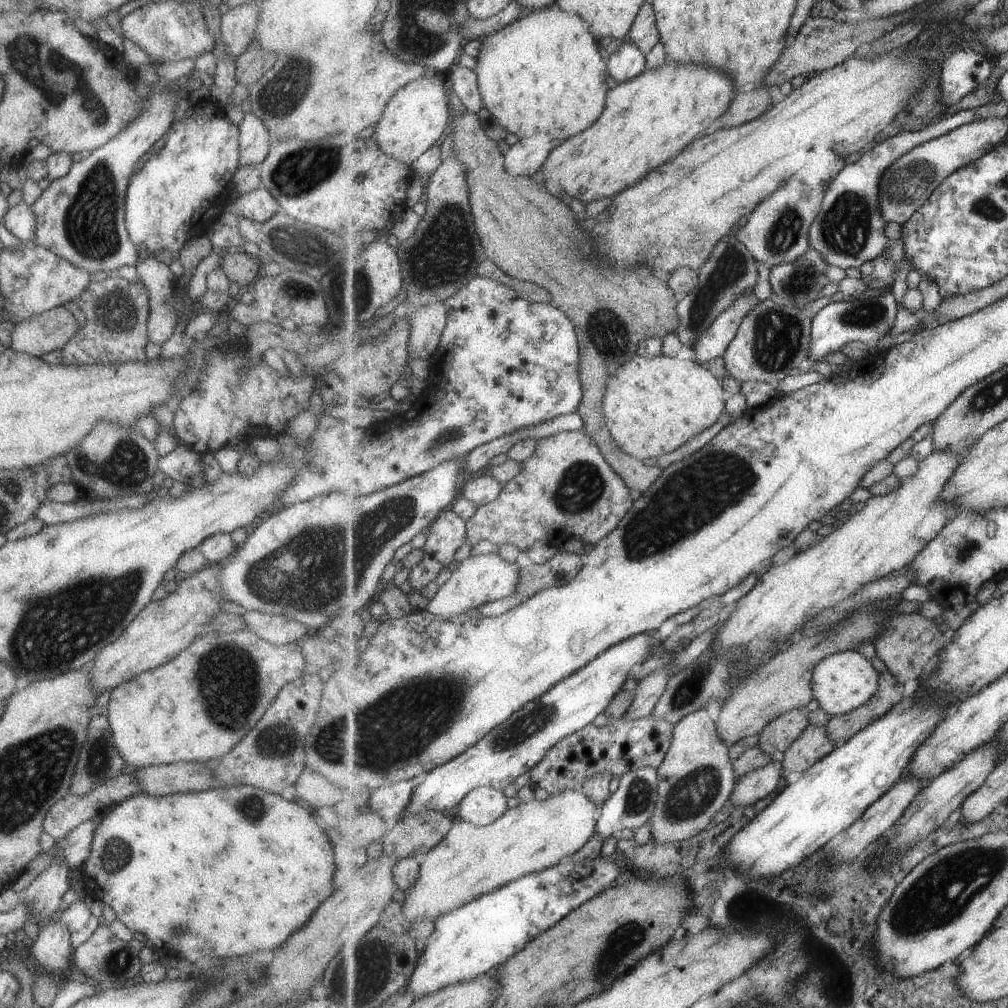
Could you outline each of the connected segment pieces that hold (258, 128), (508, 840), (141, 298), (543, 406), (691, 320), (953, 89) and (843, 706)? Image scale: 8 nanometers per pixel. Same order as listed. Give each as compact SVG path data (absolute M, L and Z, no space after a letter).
M249 112L237 125L239 129L239 162L238 166L256 166L259 168L265 160L271 145L272 134L263 126L259 118Z
M567 789L557 796L551 795L551 798L543 802L534 799L523 804L513 803L499 820L487 826L477 826L467 821L455 823L452 831L422 859L419 880L411 890L407 890L402 902L405 918L409 918L411 922L425 918L436 923L443 914L449 914L477 900L483 894L491 894L500 886L515 882L528 874L547 870L552 865L567 860L581 850L596 833L601 815L599 804L595 804L587 794L583 794L581 790Z
M108 275L100 282L90 282L81 292L77 301L85 323L77 328L77 332L60 348L62 364L80 366L85 364L119 364L119 362L135 362L145 359L145 344L148 342L146 320L148 319L148 294L140 280L128 282L116 275Z
M477 275L459 294L448 298L445 301L445 306L448 307L448 320L440 340L440 347L435 354L429 359L430 375L428 378L427 388L415 397L413 406L405 412L405 414L397 415L390 421L372 424L367 428L359 428L357 425L347 426L341 425L337 418L329 416L317 416L317 424L313 430L307 448L305 448L304 456L301 458L300 466L292 479L291 484L279 494L277 502L273 504L272 510L282 509L286 506L291 506L295 503L300 503L309 500L311 497L330 493L331 491L345 493L345 496L353 496L355 493L358 497L369 496L372 492L391 488L396 484L401 484L410 478L423 476L429 470L433 470L435 466L449 462L457 456L467 456L474 448L493 442L493 440L502 436L509 436L521 428L529 428L529 426L539 426L547 420L555 420L557 416L571 414L578 410L582 399L584 398L584 384L581 382L579 374L581 362L581 347L580 338L578 336L576 326L573 321L555 305L549 302L531 302L524 297L517 296L517 292L509 286L505 286L499 281Z
M733 232L725 236L715 247L709 260L699 270L699 286L687 296L680 298L677 312L679 312L679 328L675 333L678 340L685 346L695 349L701 336L707 334L707 330L713 322L731 306L733 300L737 300L747 290L754 290L757 284L757 269L759 264L756 258L749 252L743 242L739 242Z
M964 46L943 62L941 94L947 108L957 104L969 92L991 76L991 60Z
M856 650L838 652L821 660L815 667L813 675L815 699L830 717L842 715L869 702L879 690L879 679L880 673L871 664L871 659L865 658Z

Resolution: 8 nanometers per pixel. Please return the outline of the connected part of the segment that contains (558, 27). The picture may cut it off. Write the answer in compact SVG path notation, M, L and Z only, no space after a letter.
M555 4L519 18L481 40L474 70L483 102L498 124L519 139L550 132L555 138L566 141L591 128L603 114L610 89L607 88L609 62L599 54L600 40L580 16L569 14Z

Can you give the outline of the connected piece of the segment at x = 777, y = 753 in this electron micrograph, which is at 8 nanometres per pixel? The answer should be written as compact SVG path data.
M795 709L777 720L773 720L763 732L760 732L759 745L776 761L783 761L785 752L809 728L809 710Z

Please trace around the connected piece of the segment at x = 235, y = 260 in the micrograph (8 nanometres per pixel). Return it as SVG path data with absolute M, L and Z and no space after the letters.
M245 251L226 253L219 265L229 282L235 282L243 290L249 288L256 280L259 266L265 258L256 258Z

